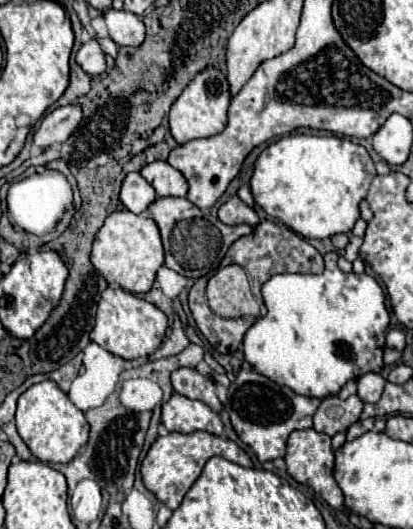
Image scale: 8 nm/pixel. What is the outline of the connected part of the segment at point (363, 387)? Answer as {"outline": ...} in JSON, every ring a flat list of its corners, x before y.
{"outline":[[369,372,357,378,357,386,359,386,359,398,363,402,379,402,383,388,385,388,387,380,381,374]]}

